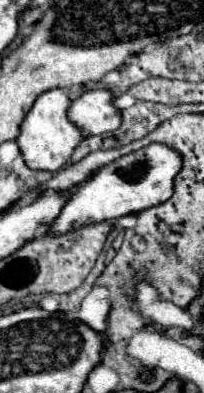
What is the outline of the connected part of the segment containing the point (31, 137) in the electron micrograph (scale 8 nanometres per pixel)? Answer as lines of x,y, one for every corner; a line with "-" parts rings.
46,90
36,98
30,112
26,114
24,122
20,124
20,134
16,138
16,144
24,156
24,162
32,170
50,170
56,172
64,166
64,162
70,158
74,148
80,144
84,134
66,118
66,108
70,100
64,94
64,90

